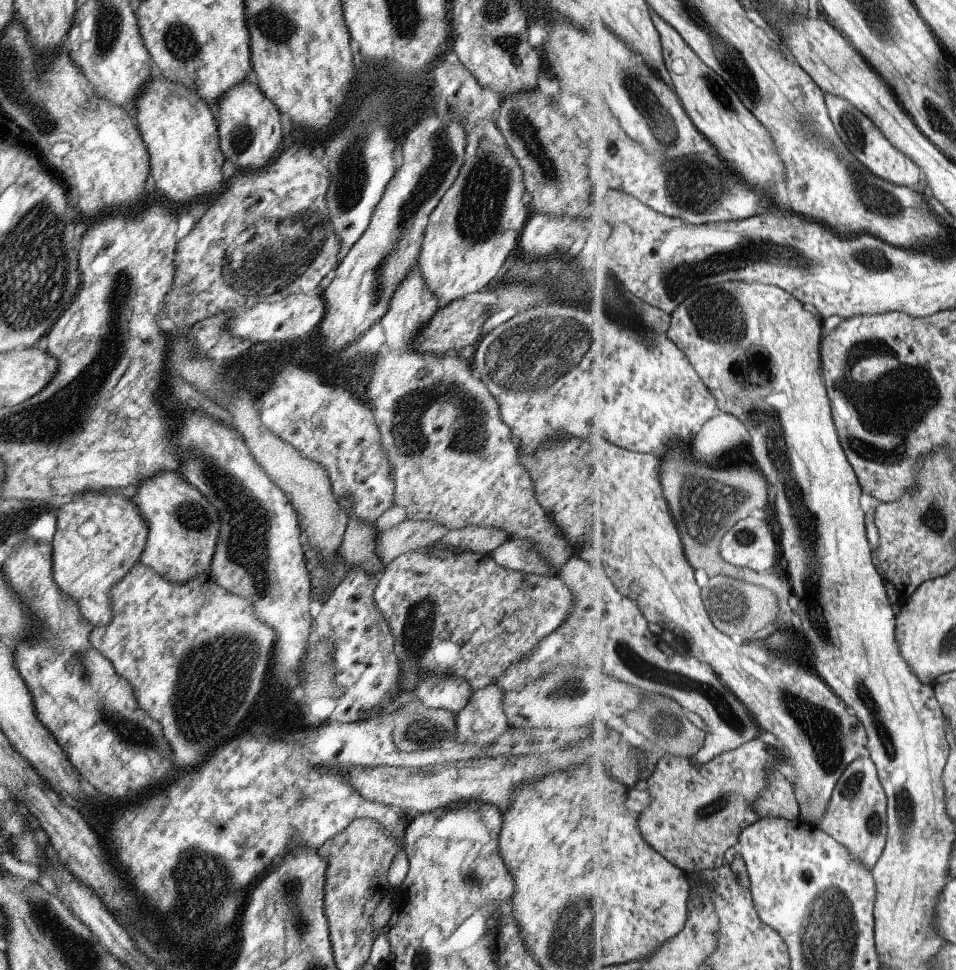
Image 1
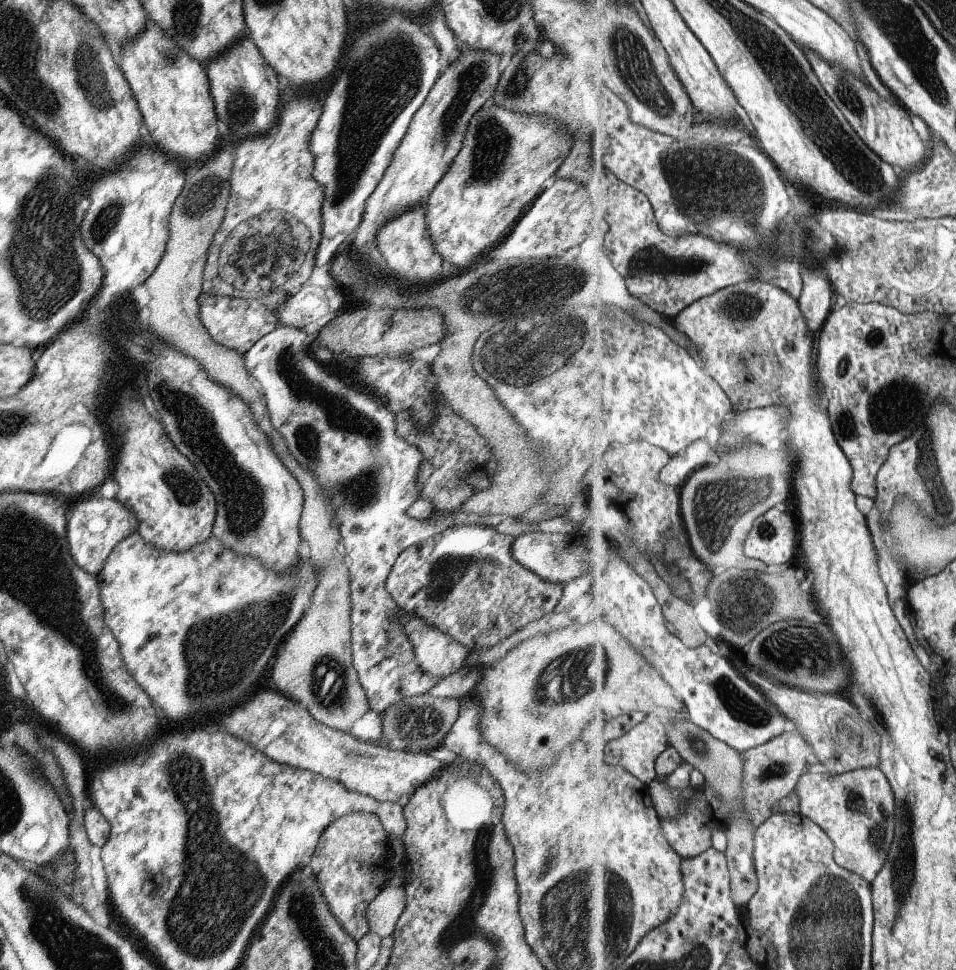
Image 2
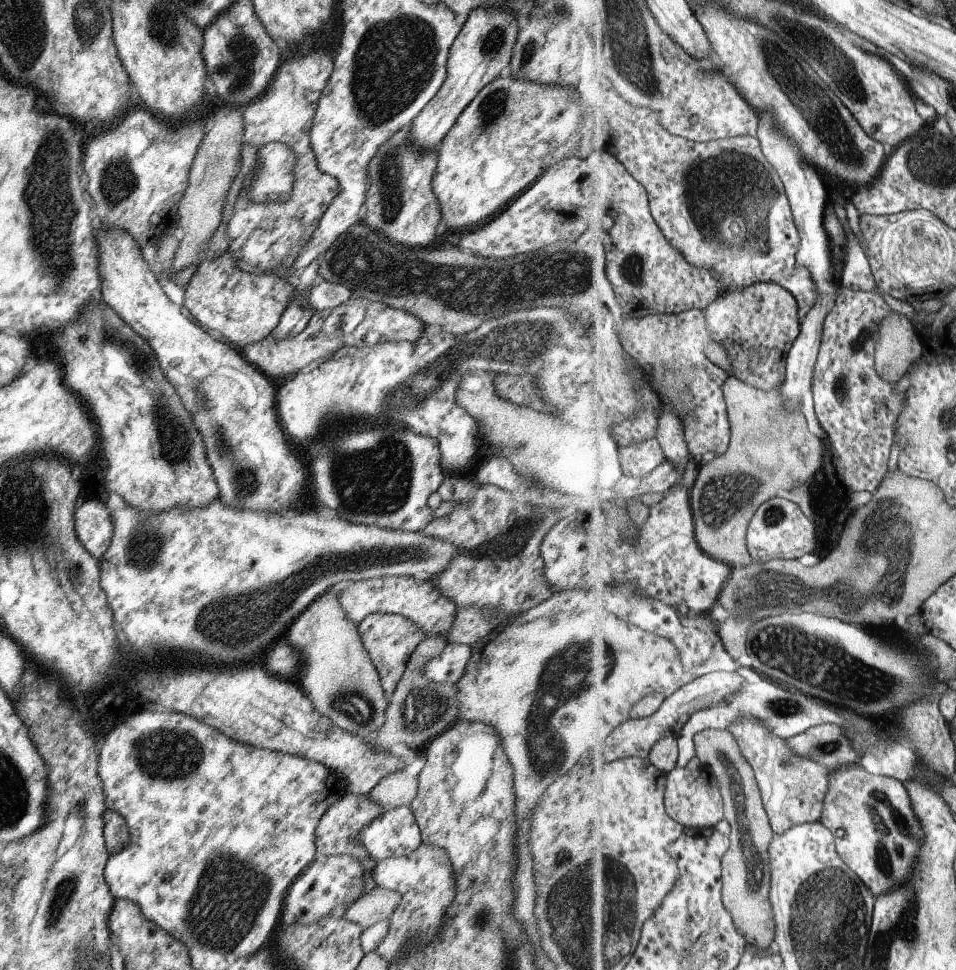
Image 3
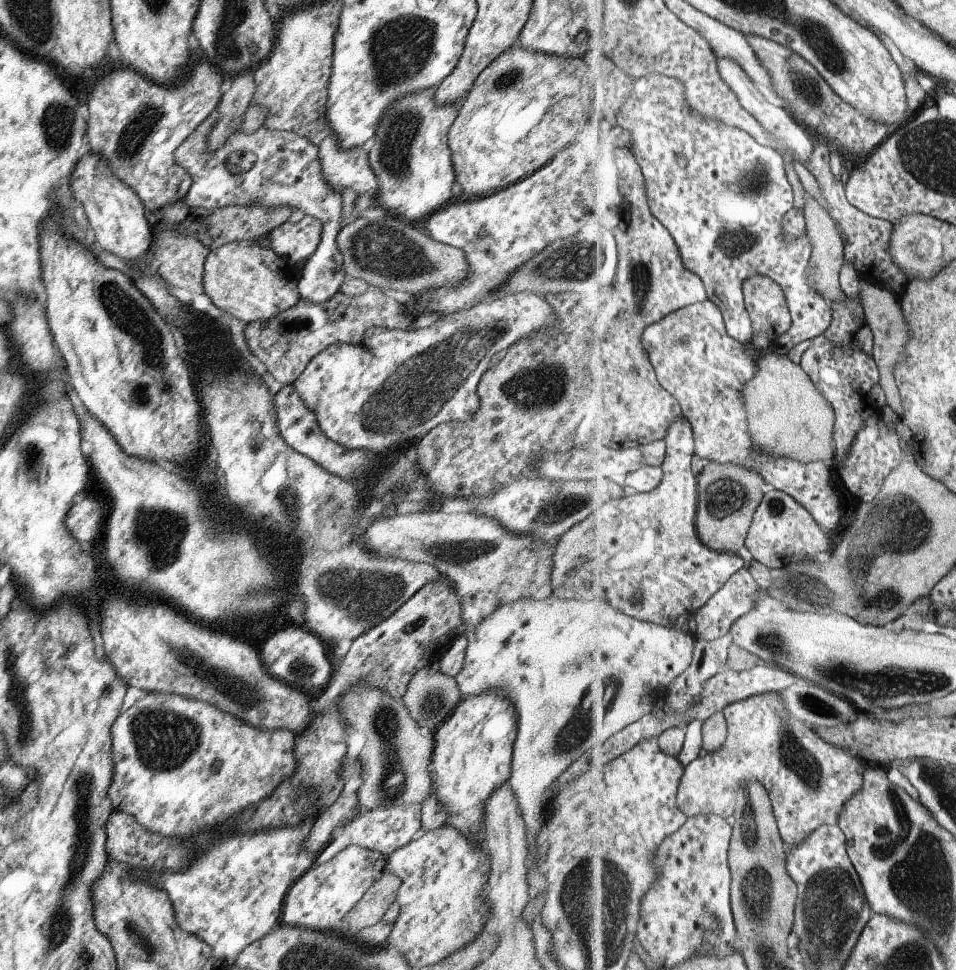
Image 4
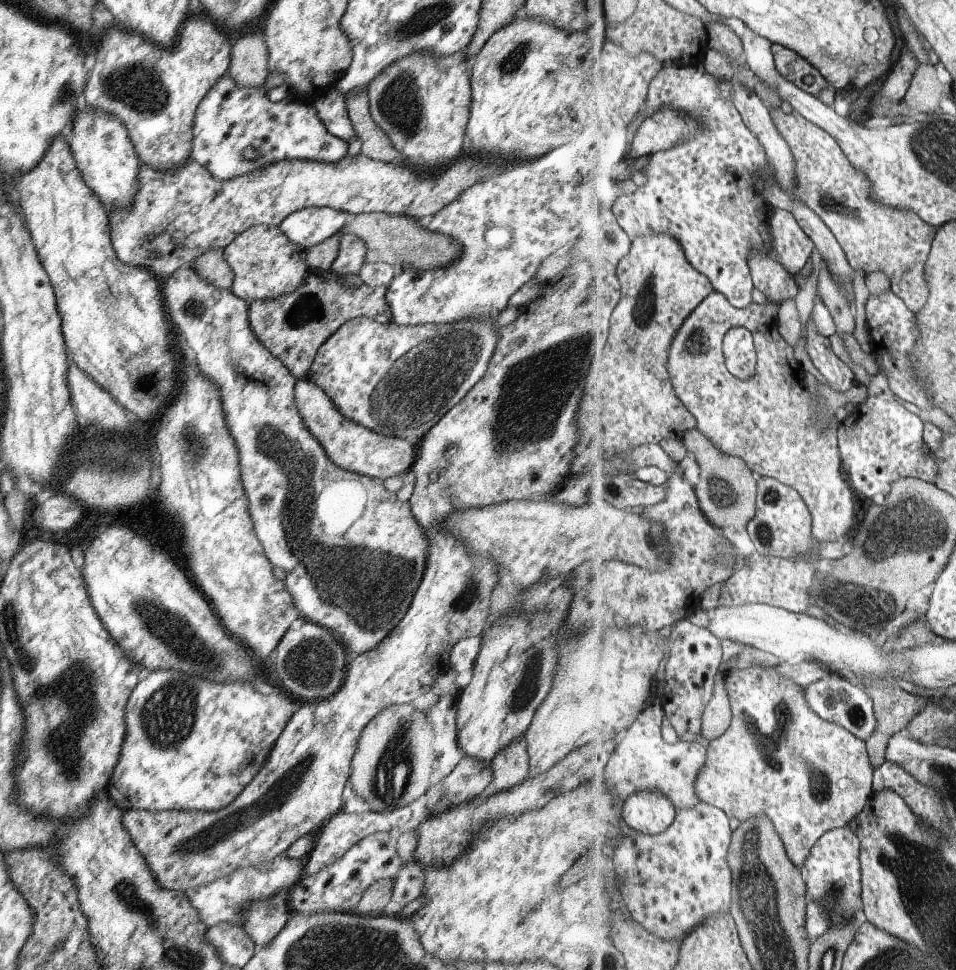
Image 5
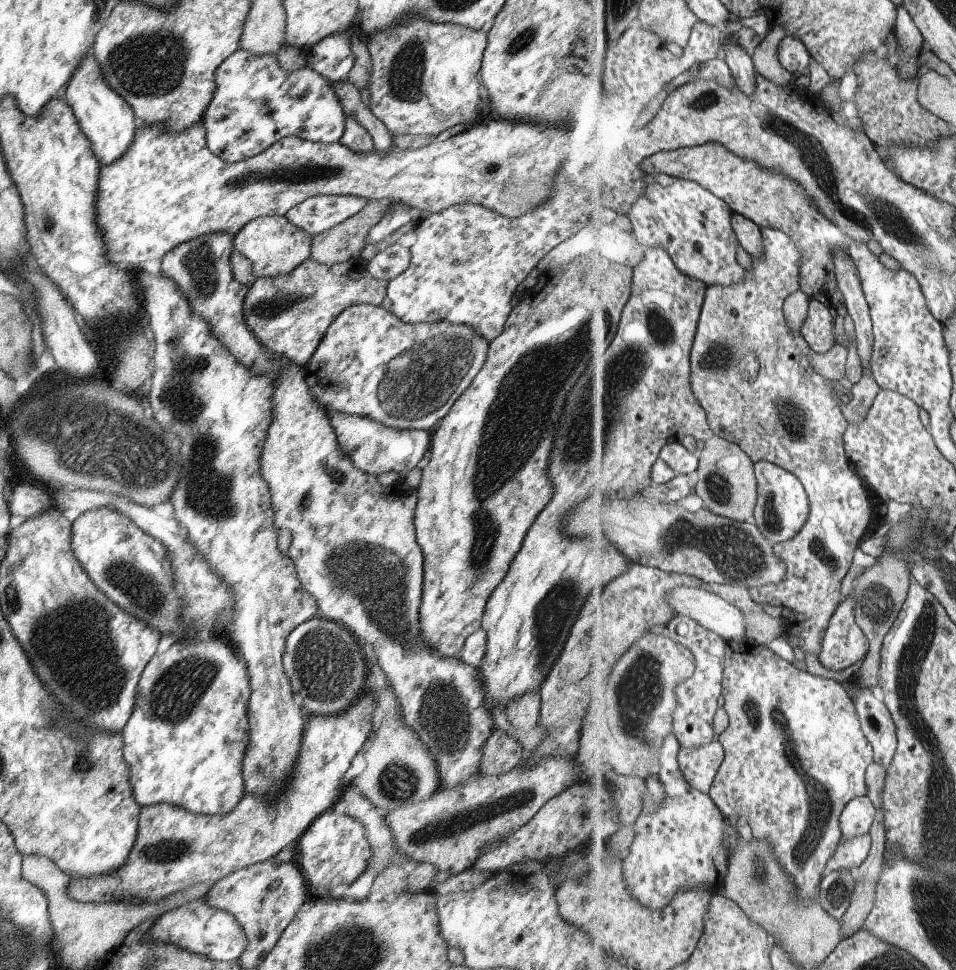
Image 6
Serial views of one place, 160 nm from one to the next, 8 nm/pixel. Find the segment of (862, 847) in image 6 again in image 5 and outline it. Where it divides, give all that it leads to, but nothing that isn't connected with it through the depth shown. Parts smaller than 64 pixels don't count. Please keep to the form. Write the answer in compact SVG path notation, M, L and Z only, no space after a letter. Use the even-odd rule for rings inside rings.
M851 826L835 829L824 834L813 848L802 873L809 884L811 900L825 907L832 918L832 926L851 917L863 919L862 864L860 836Z

